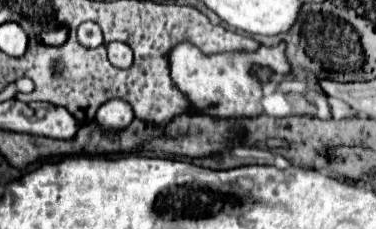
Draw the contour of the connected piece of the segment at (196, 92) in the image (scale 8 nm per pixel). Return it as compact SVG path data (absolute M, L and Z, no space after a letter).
M179 43L169 53L169 73L175 87L187 97L191 103L189 111L211 115L215 119L247 119L263 113L261 99L265 93L265 85L269 77L259 79L251 73L253 67L267 67L273 75L285 77L291 71L291 65L285 57L285 49L281 45L267 47L259 45L255 51L233 51L233 53L215 53L205 55L193 43Z

